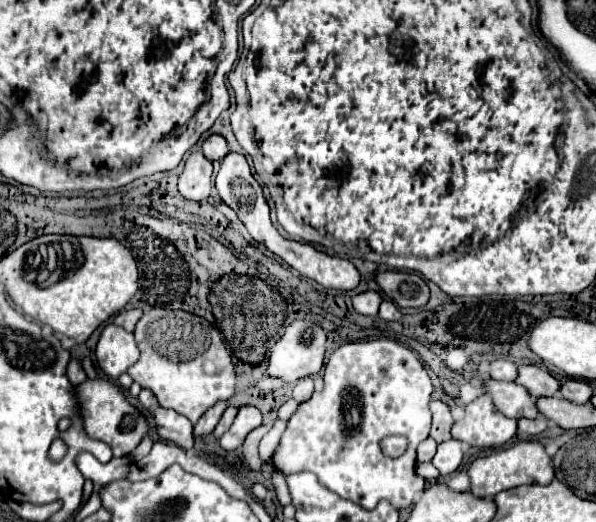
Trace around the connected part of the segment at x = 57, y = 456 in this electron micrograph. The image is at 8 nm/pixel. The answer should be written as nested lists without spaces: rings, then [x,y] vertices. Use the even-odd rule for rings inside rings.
[[[54,440],[52,442],[52,446],[50,446],[50,460],[54,460],[54,462],[58,462],[58,460],[62,460],[62,456],[66,456],[66,452],[68,452],[68,448],[66,448],[66,444],[64,444],[64,440]]]

